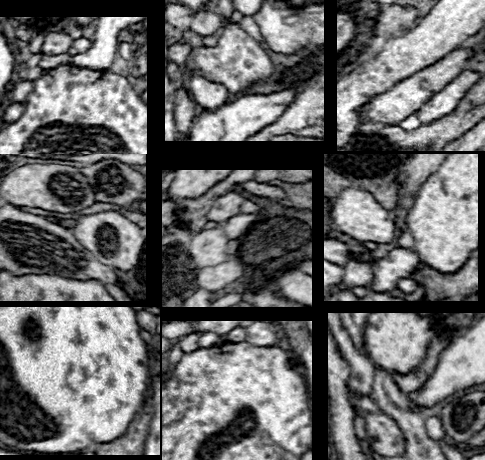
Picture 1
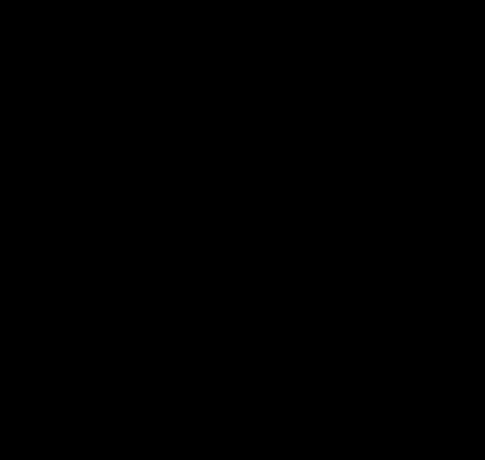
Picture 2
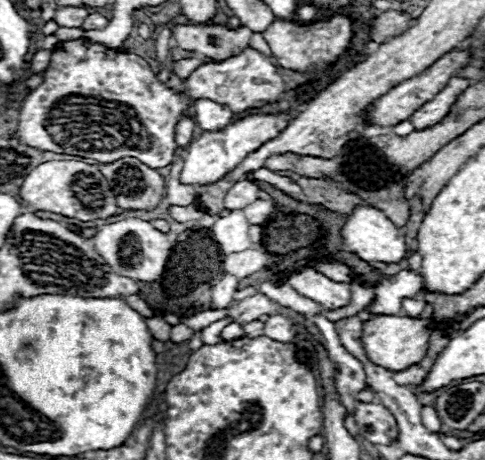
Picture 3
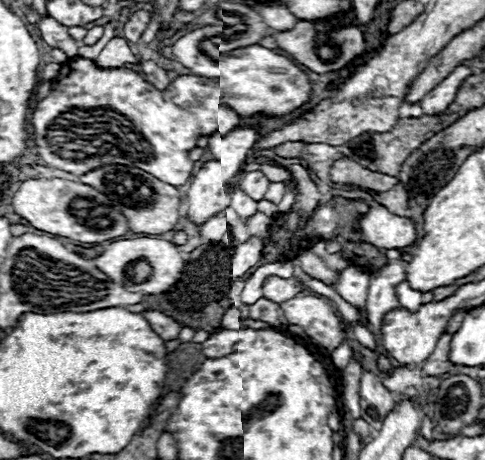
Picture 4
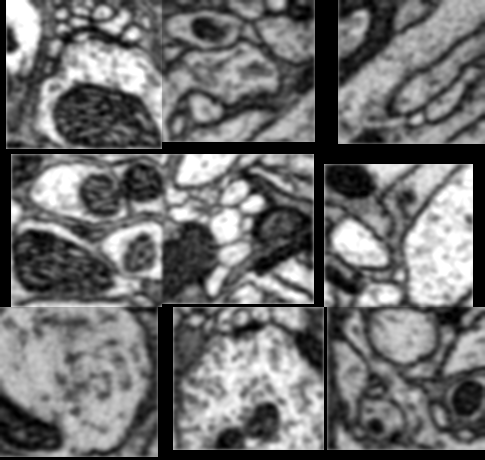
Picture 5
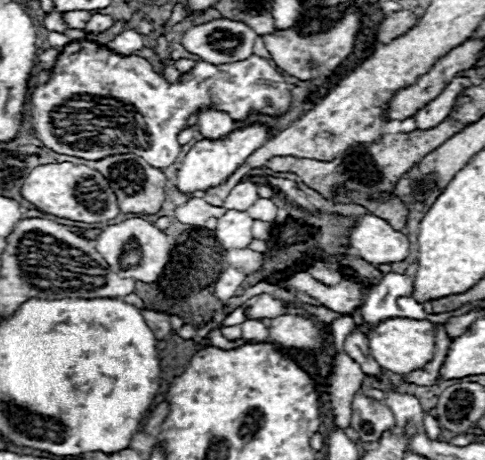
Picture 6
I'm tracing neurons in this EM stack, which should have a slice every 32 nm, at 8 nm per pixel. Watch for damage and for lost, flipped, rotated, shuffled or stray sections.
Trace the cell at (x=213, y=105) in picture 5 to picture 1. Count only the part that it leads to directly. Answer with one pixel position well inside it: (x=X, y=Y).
(x=208, y=96)

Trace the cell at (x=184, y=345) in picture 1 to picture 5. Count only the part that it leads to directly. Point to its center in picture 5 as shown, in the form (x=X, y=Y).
(x=224, y=320)

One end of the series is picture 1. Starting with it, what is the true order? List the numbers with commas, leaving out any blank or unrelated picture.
1, 3, 5, 6, 4

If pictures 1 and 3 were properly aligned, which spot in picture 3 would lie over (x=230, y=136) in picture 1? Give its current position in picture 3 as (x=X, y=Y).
(x=228, y=152)

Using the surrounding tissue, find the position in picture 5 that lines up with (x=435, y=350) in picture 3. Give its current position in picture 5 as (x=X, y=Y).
(x=442, y=343)

